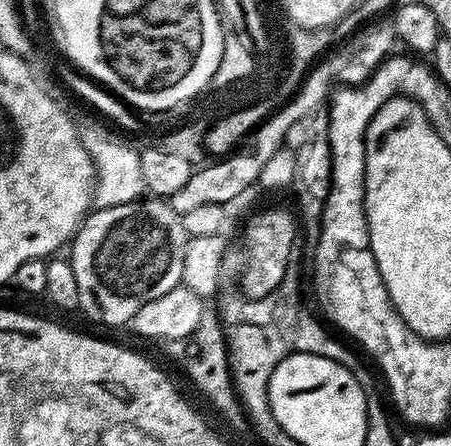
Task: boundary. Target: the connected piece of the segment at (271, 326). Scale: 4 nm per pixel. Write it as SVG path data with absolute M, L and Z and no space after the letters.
M286 277L277 290L262 299L246 299L239 297L235 287L234 291L229 281L222 282L215 299L215 307L225 329L225 343L229 347L229 369L235 369L235 365L239 365L241 355L247 377L257 377L257 373L261 371L261 375L265 375L267 380L267 375L271 375L279 361L294 355L296 351L302 351L333 359L343 365L343 369L354 370L352 353L321 328L320 318L317 320L315 316L309 315L307 308L301 307L297 283L293 277Z

